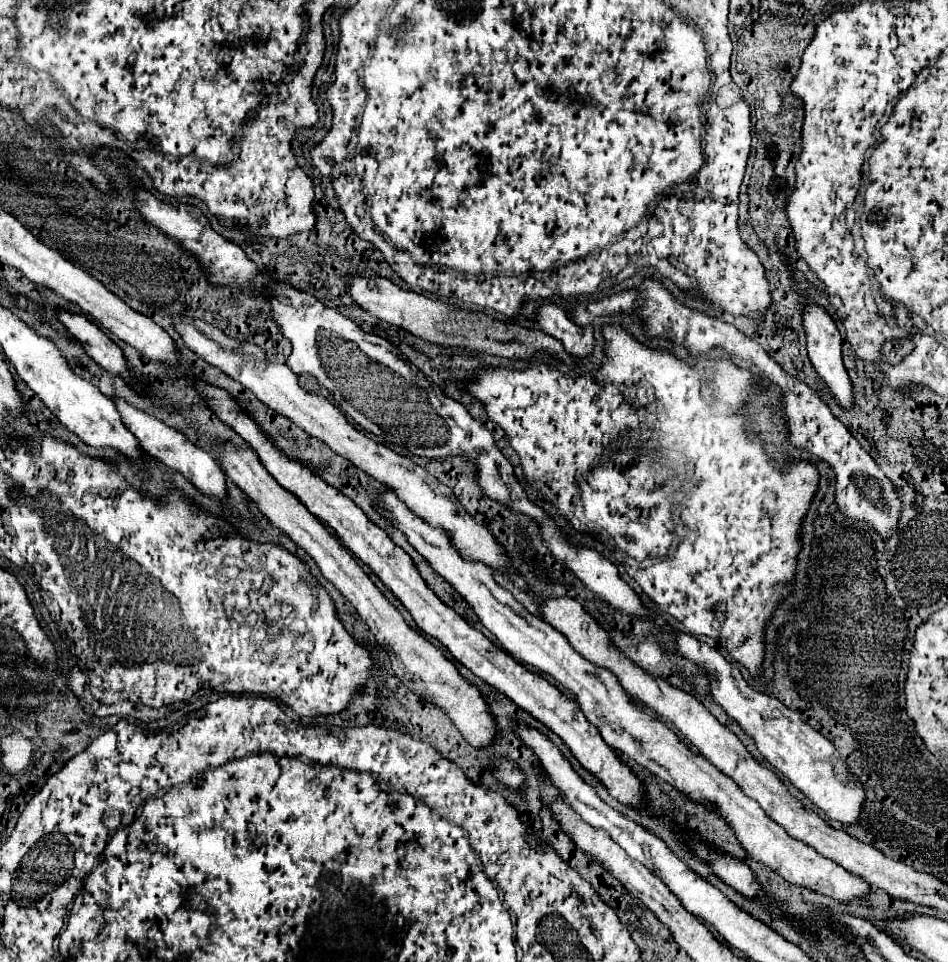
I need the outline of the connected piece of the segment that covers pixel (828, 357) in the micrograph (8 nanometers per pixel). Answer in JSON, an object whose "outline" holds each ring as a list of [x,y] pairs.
{"outline":[[[806,303],[806,307],[804,307],[804,327],[806,327],[806,335],[808,335],[808,357],[814,365],[814,369],[826,381],[826,385],[828,385],[832,397],[836,399],[836,403],[842,409],[852,411],[852,407],[854,407],[854,385],[852,385],[850,375],[848,375],[848,371],[844,367],[844,361],[842,361],[842,337],[840,337],[840,331],[838,331],[836,323],[832,321],[832,317],[822,307]]]}

